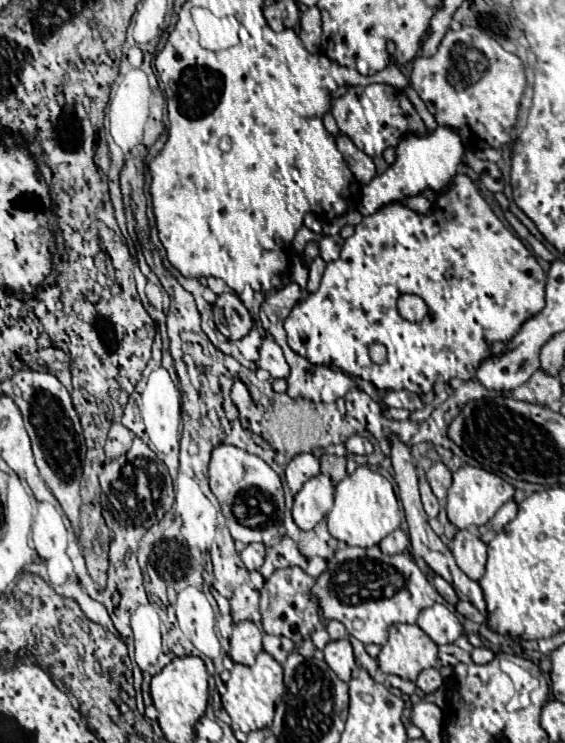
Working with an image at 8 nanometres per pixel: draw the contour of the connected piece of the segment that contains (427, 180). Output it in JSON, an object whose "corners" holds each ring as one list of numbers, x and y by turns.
{"corners":[[438,126,426,136,406,134,396,144,394,164,390,164,384,174,374,176,374,180,362,186,362,198,358,210,364,216,370,216,386,204,406,200,406,196,418,196,424,194,426,190,438,194,442,188,446,188,446,184,450,184,450,180,454,180,454,176,460,172,462,166,464,166,464,144,456,128]]}

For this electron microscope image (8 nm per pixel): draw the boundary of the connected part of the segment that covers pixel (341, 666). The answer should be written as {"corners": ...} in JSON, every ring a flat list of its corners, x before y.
{"corners":[[330,640,324,648,324,660,328,666,342,678,344,682,350,680,350,672,356,666,352,644,348,640]]}

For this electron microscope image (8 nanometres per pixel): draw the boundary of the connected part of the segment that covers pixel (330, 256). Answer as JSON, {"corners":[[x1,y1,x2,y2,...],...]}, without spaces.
{"corners":[[324,236,318,246,320,246,320,256,326,260,326,262,332,262,340,256,340,250,342,250,342,236]]}

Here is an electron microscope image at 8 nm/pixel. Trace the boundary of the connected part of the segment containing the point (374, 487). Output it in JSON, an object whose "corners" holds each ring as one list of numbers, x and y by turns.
{"corners":[[358,466,354,474,348,474,340,484,336,484,334,506,326,518,328,530,336,540,360,548,370,548,378,544,382,538,398,530,402,524,398,498,394,494,390,480,386,480,382,474,368,466]]}

